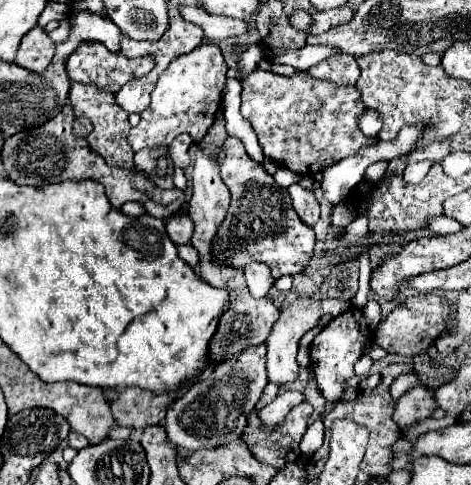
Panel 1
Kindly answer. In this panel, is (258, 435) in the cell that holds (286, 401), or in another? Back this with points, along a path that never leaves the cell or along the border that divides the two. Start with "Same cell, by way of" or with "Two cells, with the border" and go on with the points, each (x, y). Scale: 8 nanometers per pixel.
Two cells, with the border (258, 410), (259, 419), (264, 427), (274, 429), (277, 428), (279, 423), (282, 423), (282, 420), (291, 412), (293, 407), (306, 402)

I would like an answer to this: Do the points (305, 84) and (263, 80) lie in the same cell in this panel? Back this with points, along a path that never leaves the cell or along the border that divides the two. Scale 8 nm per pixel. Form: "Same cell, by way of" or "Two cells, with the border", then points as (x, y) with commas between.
Same cell, by way of (284, 85)

